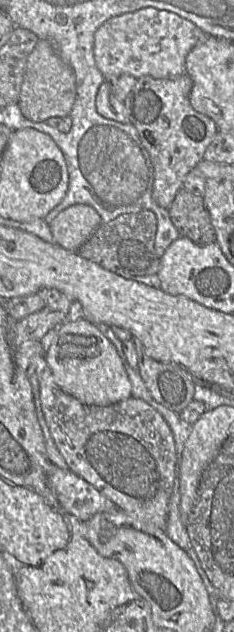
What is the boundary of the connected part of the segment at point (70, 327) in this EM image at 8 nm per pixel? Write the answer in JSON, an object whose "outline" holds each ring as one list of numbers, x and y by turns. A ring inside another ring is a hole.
{"outline":[[85,318,65,320,45,353,56,384,67,394,86,405,108,406,132,396,132,385,115,346]]}

